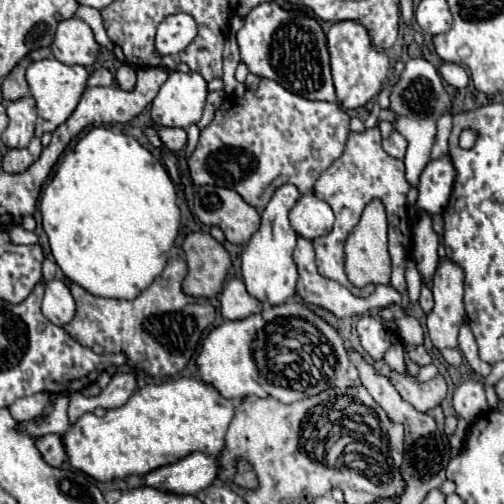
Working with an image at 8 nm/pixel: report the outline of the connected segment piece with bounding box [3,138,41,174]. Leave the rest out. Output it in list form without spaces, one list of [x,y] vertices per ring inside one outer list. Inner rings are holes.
[[[33,138],[31,144],[23,150],[9,150],[3,156],[3,170],[9,174],[19,174],[25,172],[41,154],[41,142],[39,138]]]

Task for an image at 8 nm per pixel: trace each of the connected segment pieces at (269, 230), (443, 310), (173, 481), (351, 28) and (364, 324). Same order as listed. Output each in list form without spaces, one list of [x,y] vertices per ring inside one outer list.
[[[283,184],[275,190],[271,202],[261,214],[261,228],[251,236],[243,250],[243,282],[247,286],[247,292],[255,296],[259,302],[269,302],[273,306],[283,304],[287,298],[295,294],[297,284],[297,266],[293,262],[293,248],[297,240],[297,232],[289,224],[289,210],[299,200],[299,190],[293,184]]]
[[[451,260],[439,262],[433,274],[435,306],[427,314],[427,332],[435,348],[455,348],[461,324],[467,320],[463,308],[463,272]]]
[[[193,452],[175,464],[151,470],[145,474],[143,484],[173,494],[197,494],[211,486],[217,472],[219,464],[215,458],[203,452]]]
[[[359,20],[333,22],[327,32],[327,46],[331,54],[331,72],[337,98],[345,110],[359,108],[381,92],[389,74],[389,56],[373,46],[367,28]]]
[[[361,316],[357,324],[361,346],[373,360],[383,360],[383,354],[391,348],[391,332],[387,324],[373,316]]]

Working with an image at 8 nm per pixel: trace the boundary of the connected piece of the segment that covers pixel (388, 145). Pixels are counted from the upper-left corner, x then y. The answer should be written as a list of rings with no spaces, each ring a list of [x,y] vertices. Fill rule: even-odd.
[[[391,132],[391,136],[383,140],[383,150],[389,156],[397,156],[401,160],[405,156],[405,138],[399,132]]]

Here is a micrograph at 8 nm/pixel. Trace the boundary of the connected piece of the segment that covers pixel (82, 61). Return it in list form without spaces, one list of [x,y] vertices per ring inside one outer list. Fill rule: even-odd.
[[[69,18],[59,24],[51,50],[57,60],[71,66],[91,66],[101,54],[101,46],[97,44],[91,28],[79,18]]]

